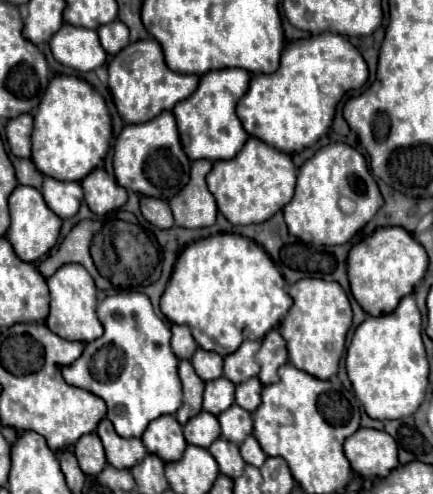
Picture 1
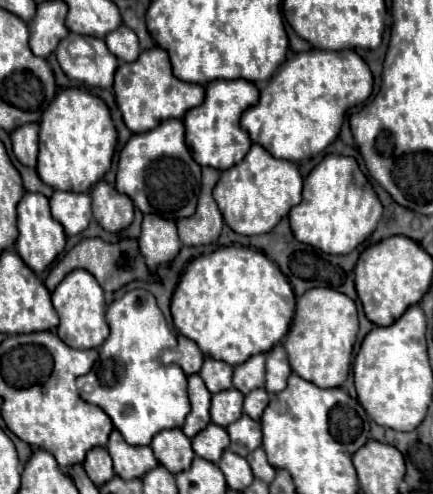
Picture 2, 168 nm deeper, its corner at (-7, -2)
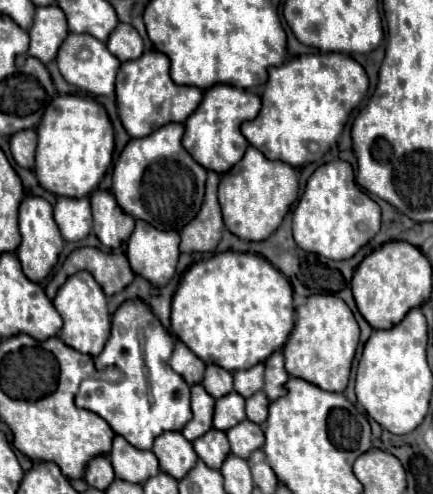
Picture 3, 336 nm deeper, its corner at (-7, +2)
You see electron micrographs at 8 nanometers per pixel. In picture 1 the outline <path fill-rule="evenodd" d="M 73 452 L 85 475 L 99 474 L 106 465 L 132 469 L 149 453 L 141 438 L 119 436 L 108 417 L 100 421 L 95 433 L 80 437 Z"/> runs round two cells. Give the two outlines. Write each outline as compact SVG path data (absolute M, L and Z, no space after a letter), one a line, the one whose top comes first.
M104 417L98 425L95 434L98 434L104 447L107 465L120 470L132 469L137 463L142 462L149 453L144 447L141 438L122 438L114 430L112 422Z
M86 434L80 437L73 447L73 452L85 475L99 474L107 465L104 447L98 434Z

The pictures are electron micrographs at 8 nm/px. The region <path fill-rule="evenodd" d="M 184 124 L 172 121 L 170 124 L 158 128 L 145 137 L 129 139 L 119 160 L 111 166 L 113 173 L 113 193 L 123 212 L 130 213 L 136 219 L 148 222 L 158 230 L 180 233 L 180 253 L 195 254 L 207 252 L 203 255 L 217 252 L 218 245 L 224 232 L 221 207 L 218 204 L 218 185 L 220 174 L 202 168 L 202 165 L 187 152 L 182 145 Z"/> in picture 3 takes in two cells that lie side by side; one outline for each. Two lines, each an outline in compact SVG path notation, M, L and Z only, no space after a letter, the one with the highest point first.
M172 121L170 124L156 129L149 136L129 139L119 160L111 166L113 186L110 188L110 192L118 201L119 207L123 212L148 222L158 230L180 233L184 226L198 216L201 205L203 205L208 170L196 163L190 152L183 148L183 135L184 124Z
M207 172L204 200L200 212L192 222L180 230L180 253L184 252L185 254L198 255L197 252L207 252L203 255L209 255L213 254L213 252L217 252L225 229L221 207L218 204L218 185L220 177L221 175L217 174L217 172Z

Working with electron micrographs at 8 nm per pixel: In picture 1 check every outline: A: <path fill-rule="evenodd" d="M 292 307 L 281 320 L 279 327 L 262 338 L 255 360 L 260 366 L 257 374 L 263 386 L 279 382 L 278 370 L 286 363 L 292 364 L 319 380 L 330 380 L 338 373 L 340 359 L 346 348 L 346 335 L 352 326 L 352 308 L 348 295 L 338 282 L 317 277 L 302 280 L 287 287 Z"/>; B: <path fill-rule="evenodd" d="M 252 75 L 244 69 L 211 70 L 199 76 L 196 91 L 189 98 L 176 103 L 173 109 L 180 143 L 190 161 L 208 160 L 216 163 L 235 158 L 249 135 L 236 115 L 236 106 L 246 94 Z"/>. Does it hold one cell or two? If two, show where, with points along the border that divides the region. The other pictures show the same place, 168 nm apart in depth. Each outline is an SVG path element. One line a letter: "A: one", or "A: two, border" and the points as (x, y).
A: two, border (277, 327), (280, 336), (285, 342), (288, 362)
B: one

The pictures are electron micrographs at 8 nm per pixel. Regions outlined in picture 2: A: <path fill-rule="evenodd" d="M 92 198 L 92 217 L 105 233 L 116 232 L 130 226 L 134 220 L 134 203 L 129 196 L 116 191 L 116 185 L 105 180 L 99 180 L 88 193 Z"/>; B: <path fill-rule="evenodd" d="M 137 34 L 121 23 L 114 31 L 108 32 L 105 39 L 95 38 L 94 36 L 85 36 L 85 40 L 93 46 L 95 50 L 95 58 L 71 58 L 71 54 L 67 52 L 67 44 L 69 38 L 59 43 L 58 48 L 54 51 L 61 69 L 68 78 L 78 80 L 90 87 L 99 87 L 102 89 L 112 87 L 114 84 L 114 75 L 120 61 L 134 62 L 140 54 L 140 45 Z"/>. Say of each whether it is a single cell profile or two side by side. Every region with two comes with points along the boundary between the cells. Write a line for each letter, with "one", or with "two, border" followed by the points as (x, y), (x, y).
A: one
B: two, border (104, 39), (103, 42), (107, 49), (119, 61)

